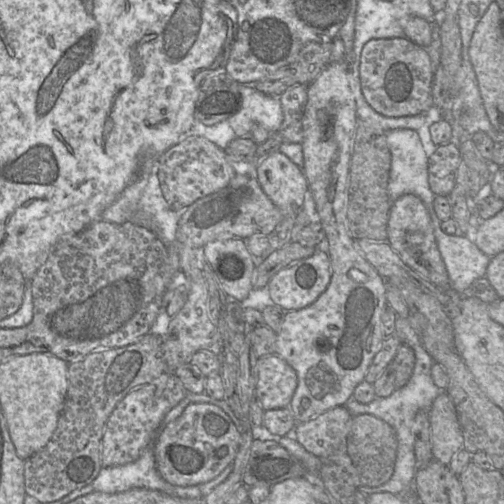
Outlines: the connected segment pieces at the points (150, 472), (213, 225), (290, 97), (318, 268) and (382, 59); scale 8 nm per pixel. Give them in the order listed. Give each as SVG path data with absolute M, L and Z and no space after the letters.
M155 439L150 440L149 444L142 450L139 458L131 463L101 468L99 474L92 482L94 491L103 492L108 494L124 492L133 488L143 488L155 491L161 491L167 495L182 498L182 499L197 499L205 498L211 493L218 485L223 483L233 471L233 464L228 465L223 472L215 479L194 486L175 486L167 482L158 472L154 457Z
M237 173L226 187L196 200L180 213L176 232L177 253L179 256L180 245L196 250L215 240L268 236L276 230L281 220L281 211L265 194L258 180Z
M297 84L285 90L279 100L283 111L283 122L276 133L258 144L255 164L258 165L270 154L279 150L283 143L302 143L302 119L307 103L307 86Z
M317 248L312 256L283 268L269 281L270 297L283 311L310 306L330 284L330 256L324 248Z
M408 38L372 39L361 51L359 76L366 102L386 117L431 114L433 73L430 57L424 48Z

